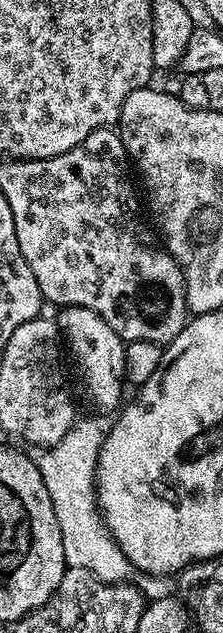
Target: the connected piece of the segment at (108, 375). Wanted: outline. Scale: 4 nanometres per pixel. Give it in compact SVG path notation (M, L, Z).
M63 306L57 311L56 321L65 349L74 357L78 370L82 373L82 382L86 385L86 394L102 410L119 409L124 387L124 352L126 343L92 308Z

